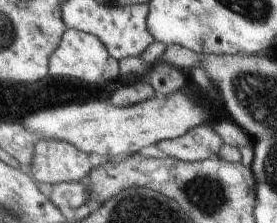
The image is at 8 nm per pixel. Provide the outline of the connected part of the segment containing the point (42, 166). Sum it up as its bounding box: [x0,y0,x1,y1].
[27,140,97,184]

